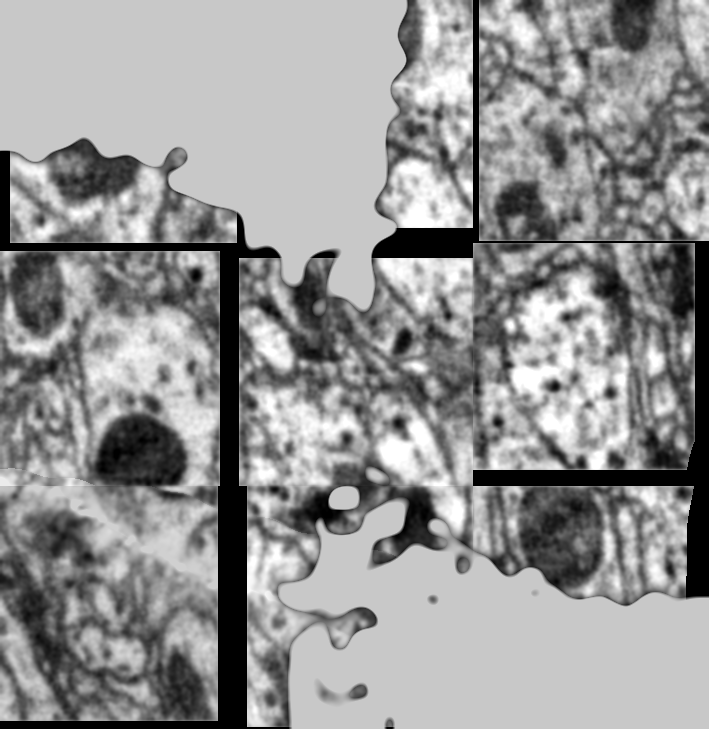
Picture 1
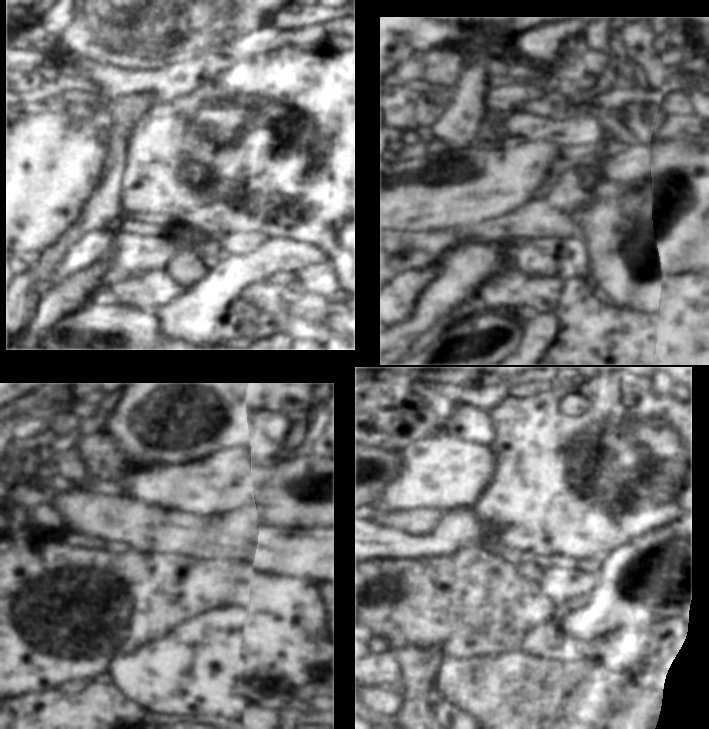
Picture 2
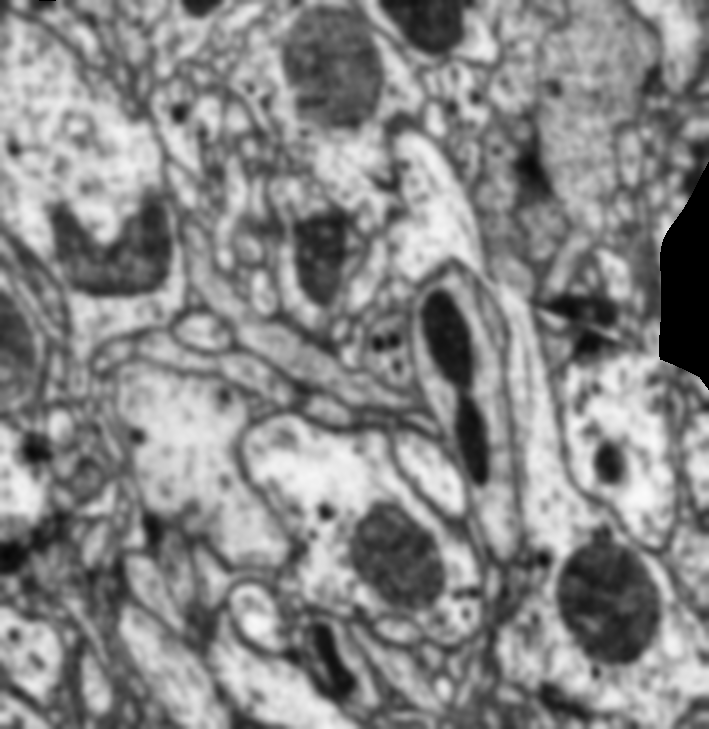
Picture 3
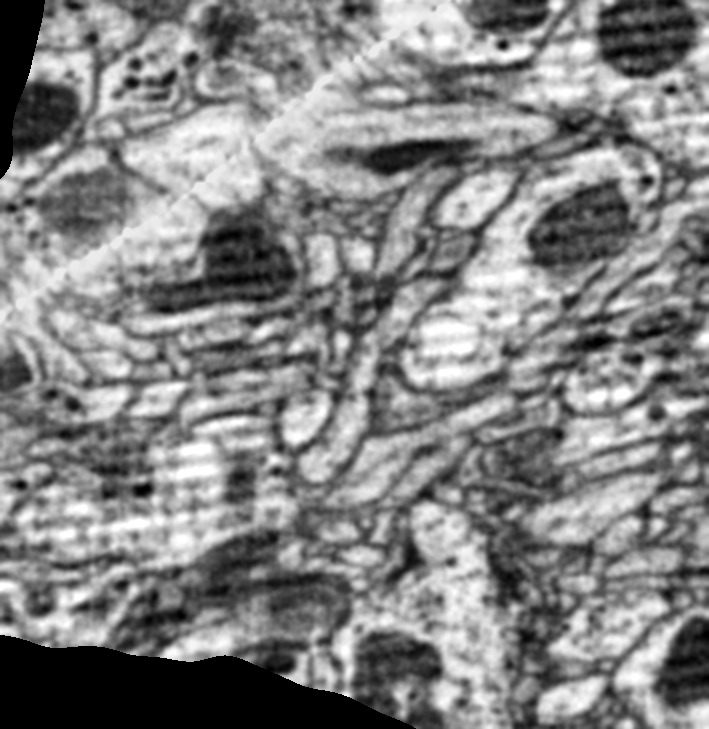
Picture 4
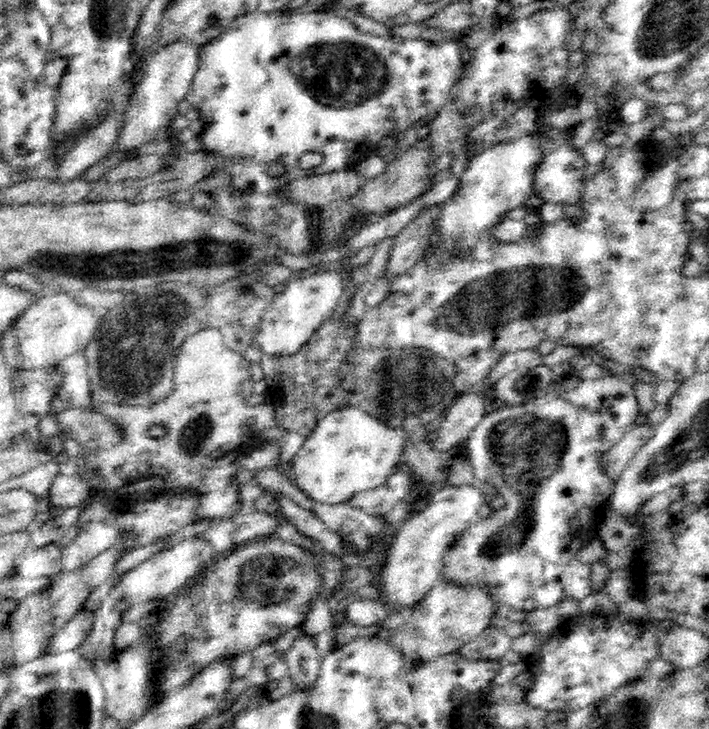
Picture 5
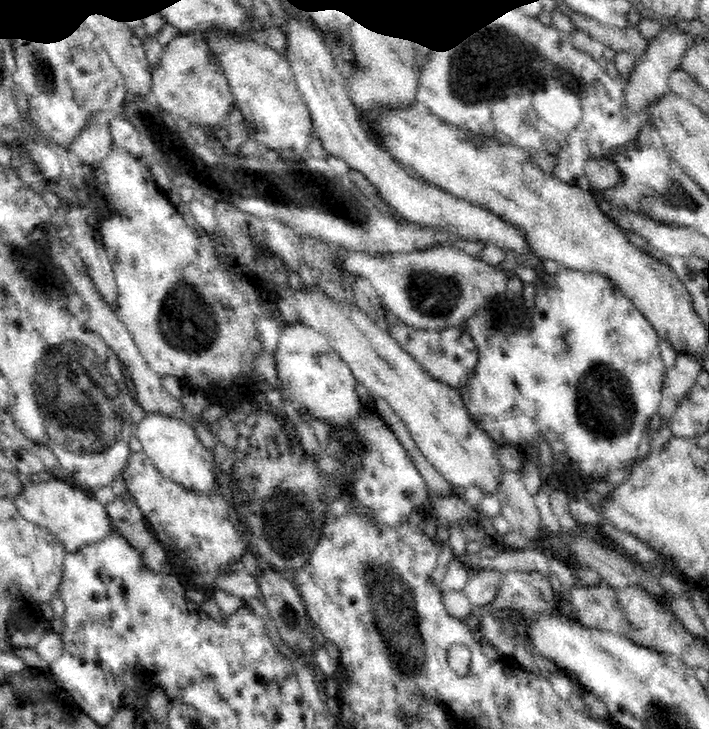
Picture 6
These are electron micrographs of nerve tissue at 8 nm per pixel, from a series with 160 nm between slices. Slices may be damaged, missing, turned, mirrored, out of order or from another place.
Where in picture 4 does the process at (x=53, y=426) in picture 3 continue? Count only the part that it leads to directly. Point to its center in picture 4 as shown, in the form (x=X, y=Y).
(x=362, y=553)

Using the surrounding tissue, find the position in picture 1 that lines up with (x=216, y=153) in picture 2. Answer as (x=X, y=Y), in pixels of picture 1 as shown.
(x=97, y=175)

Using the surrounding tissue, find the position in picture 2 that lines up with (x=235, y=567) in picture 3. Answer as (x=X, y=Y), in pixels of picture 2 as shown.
(x=607, y=259)

